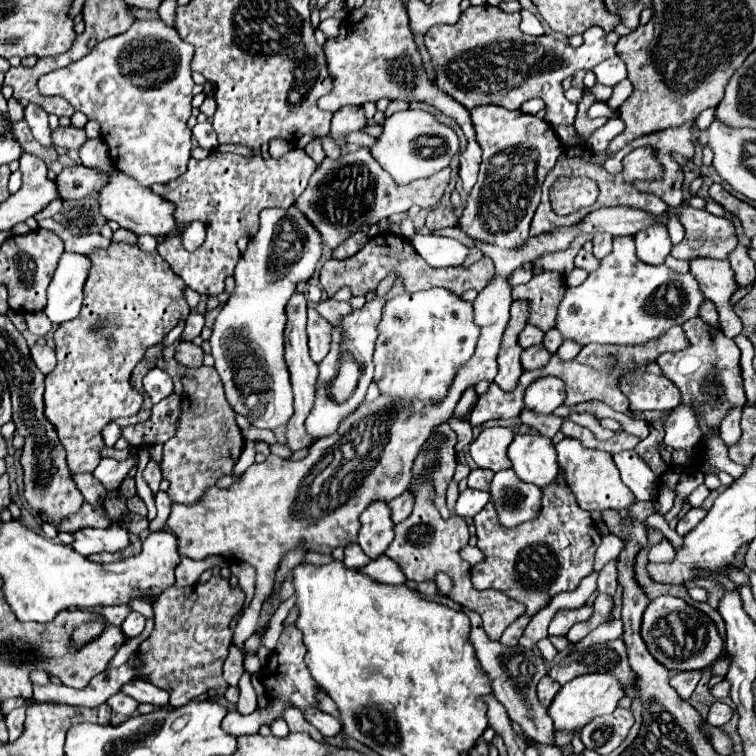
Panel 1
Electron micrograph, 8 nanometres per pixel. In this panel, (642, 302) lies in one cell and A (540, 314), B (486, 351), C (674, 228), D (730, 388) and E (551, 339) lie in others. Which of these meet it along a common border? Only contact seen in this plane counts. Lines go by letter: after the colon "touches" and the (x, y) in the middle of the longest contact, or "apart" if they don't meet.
A: touches (557, 306)
B: touches (623, 235)
C: apart
D: touches (690, 319)
E: touches (559, 333)

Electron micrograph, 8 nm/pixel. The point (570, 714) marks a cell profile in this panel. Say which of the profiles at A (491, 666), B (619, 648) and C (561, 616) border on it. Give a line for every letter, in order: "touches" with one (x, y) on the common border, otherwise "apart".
A: touches (551, 720)
B: touches (599, 672)
C: apart

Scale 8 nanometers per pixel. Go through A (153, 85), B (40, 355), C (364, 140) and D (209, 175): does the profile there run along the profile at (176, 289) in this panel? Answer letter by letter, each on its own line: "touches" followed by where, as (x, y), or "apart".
A: apart
B: touches (55, 364)
C: apart
D: touches (171, 268)

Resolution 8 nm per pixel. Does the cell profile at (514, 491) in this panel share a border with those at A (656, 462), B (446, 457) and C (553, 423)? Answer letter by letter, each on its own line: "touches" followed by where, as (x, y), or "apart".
A: apart
B: apart
C: apart

